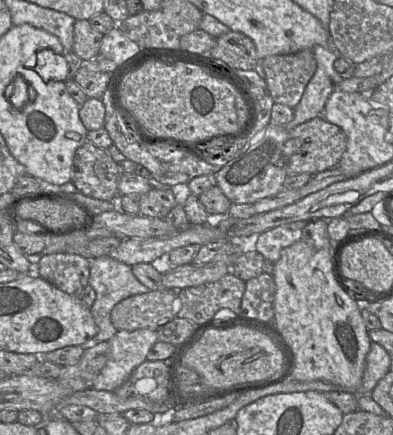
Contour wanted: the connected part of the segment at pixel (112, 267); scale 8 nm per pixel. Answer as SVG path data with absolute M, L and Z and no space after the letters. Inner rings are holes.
M109 256L90 260L89 284L96 292L96 300L91 307L91 314L98 327L98 333L90 344L107 342L118 332L111 322L111 311L119 302L130 296L145 294L150 291L134 276L132 266Z

